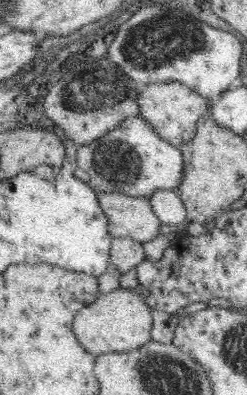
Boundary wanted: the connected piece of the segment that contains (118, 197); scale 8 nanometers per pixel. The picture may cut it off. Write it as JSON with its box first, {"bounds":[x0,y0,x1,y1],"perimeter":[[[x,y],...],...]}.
{"bounds":[96,192,161,243],"perimeter":[[[107,192],[96,194],[108,219],[108,230],[114,241],[128,238],[146,243],[160,236],[161,222],[145,197]]]}

